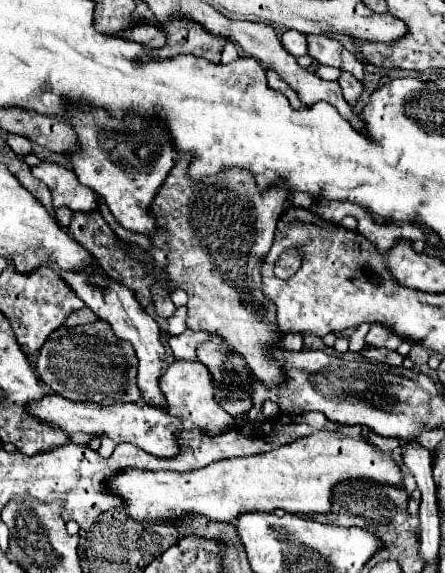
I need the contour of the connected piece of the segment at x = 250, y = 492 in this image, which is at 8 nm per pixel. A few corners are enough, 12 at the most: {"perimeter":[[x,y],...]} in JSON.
{"perimeter":[[314,431],[190,473],[106,481],[136,521],[330,513],[336,485],[404,485],[392,451]]}

